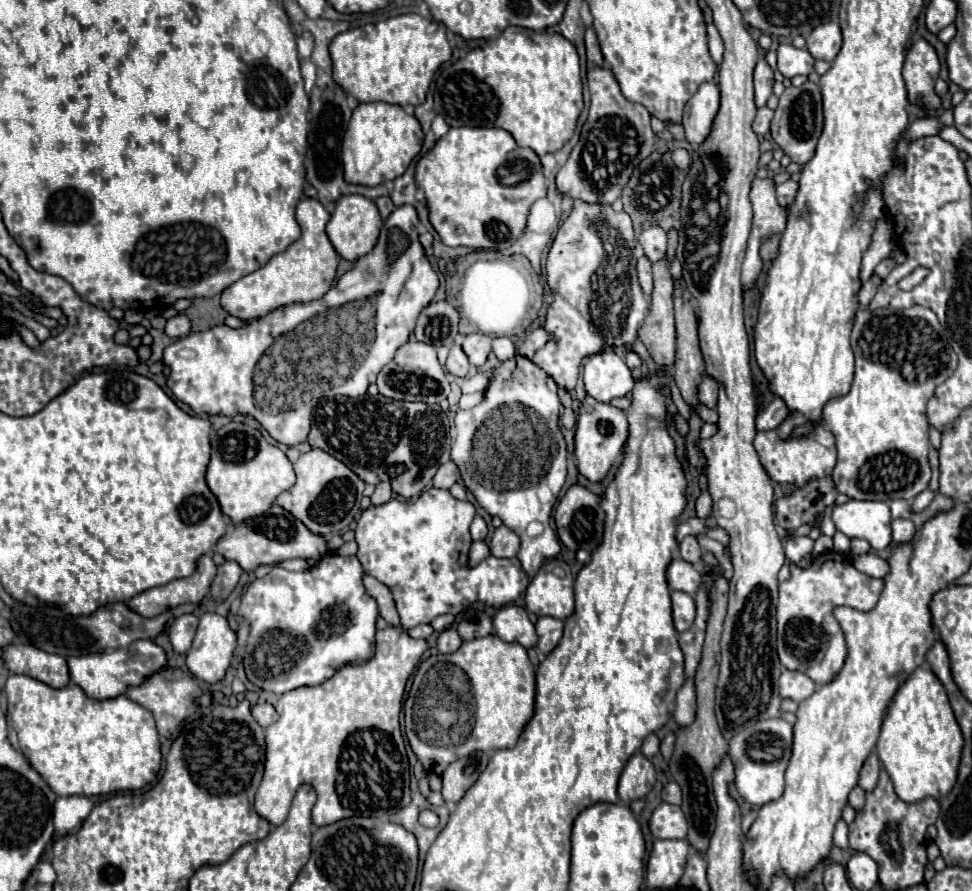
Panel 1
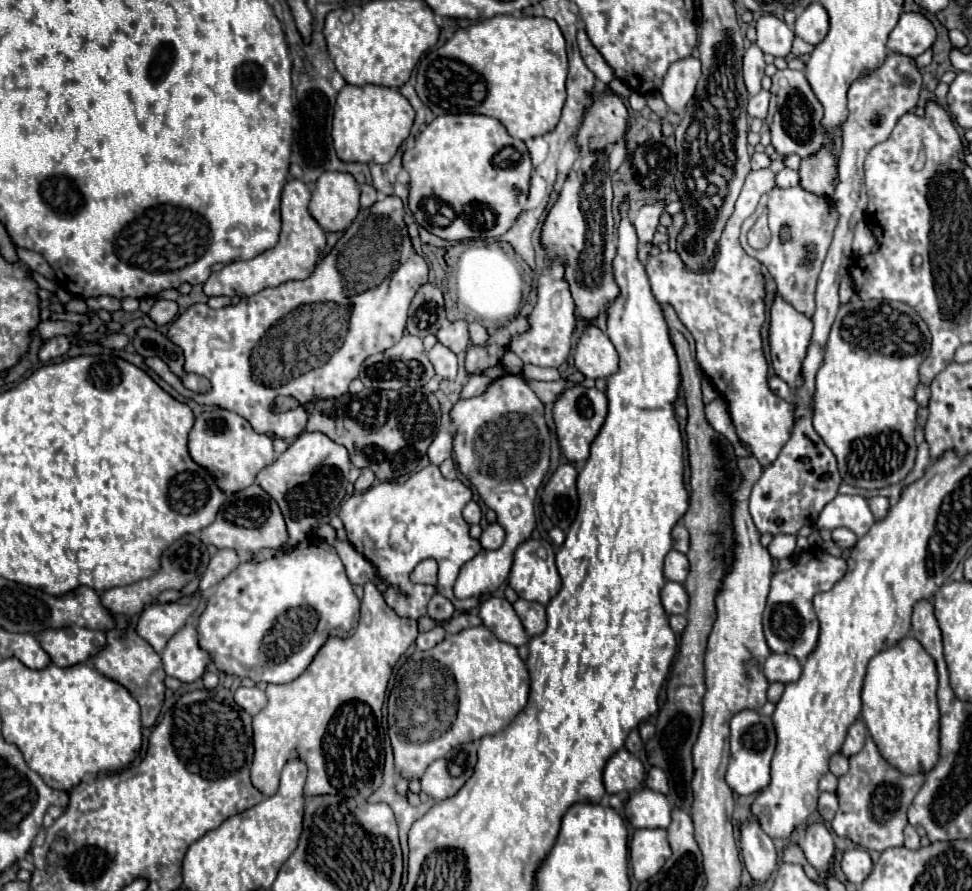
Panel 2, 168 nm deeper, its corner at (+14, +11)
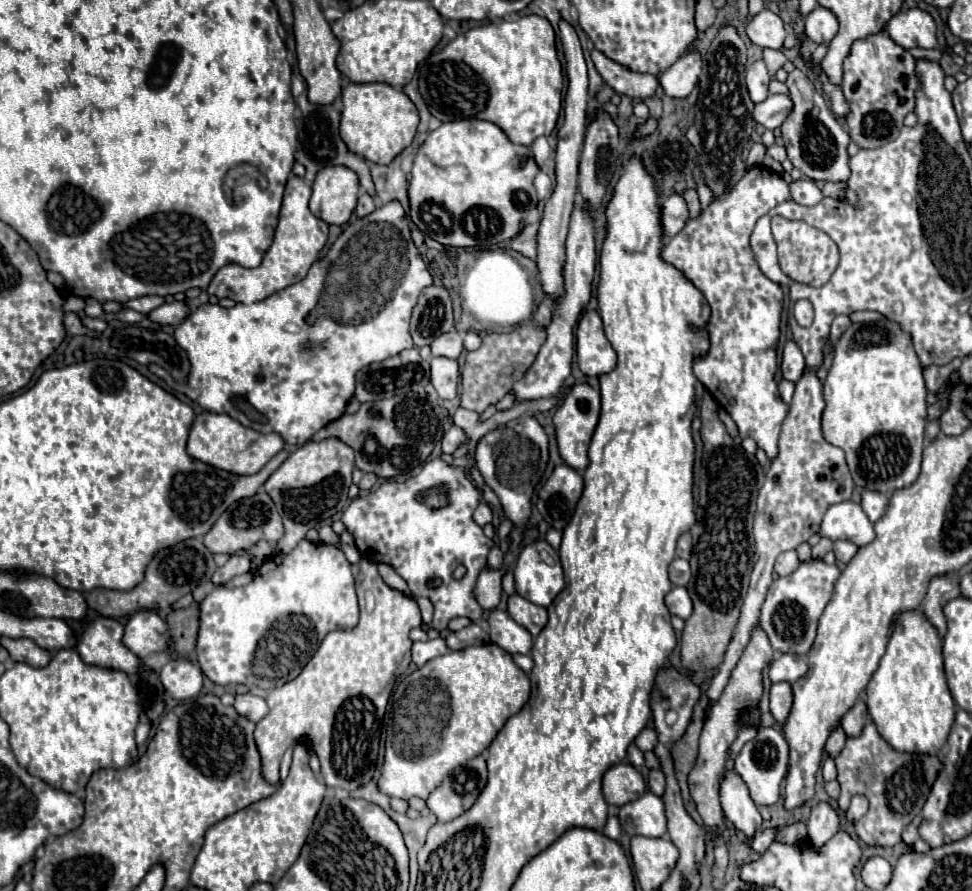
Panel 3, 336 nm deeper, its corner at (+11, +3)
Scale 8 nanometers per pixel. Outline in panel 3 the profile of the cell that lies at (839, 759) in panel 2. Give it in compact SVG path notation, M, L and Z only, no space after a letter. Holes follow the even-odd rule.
M835 726L835 728L831 730L831 734L829 734L829 738L827 738L825 750L829 752L831 758L835 758L837 752L843 748L843 744L845 744L845 732L843 732L841 726Z

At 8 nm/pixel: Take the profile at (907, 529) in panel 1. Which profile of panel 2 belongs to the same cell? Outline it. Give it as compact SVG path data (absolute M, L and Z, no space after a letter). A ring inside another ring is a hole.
M872 496L868 502L870 502L870 510L872 510L872 514L874 514L876 520L886 518L886 512L890 510L890 500L888 498L884 498L884 496Z

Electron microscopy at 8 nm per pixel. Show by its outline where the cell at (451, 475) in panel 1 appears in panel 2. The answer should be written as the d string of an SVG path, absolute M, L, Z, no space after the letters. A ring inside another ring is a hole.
M440 432L428 448L428 458L434 466L440 466L446 458L452 458L452 434Z

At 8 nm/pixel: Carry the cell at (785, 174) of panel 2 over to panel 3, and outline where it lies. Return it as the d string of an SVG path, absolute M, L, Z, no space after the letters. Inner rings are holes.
M795 180L791 184L791 198L803 206L815 206L823 194L813 180Z

